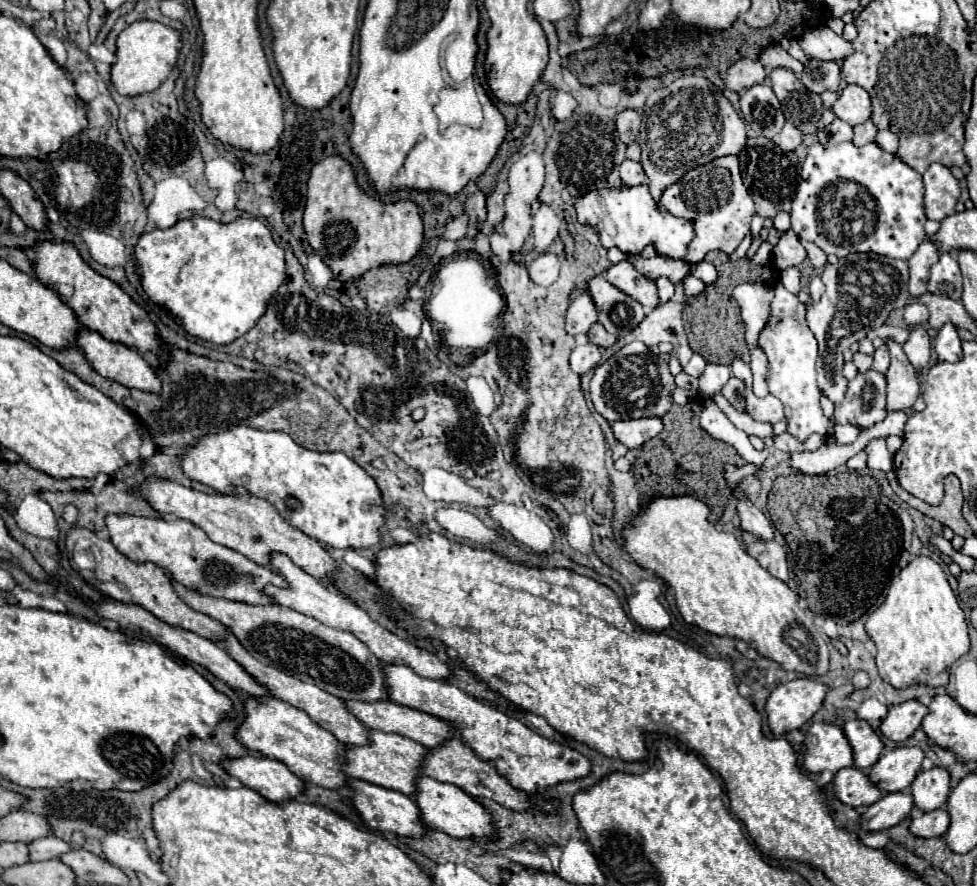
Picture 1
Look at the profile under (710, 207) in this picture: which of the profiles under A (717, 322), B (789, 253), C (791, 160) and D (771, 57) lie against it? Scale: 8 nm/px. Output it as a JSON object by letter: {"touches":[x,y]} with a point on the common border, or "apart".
{"A":{"touches":[716,249]},"B":"apart","C":{"touches":[745,186]},"D":"apart"}

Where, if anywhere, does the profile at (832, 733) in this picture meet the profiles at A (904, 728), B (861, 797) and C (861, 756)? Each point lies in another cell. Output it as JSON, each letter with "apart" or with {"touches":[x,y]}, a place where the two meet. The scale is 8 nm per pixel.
{"A":"apart","B":{"touches":[843,768]},"C":{"touches":[849,744]}}

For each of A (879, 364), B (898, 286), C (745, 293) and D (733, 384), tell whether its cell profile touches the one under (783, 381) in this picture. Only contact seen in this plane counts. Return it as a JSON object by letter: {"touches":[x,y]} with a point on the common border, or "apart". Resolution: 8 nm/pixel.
{"A":"apart","B":{"touches":[817,348]},"C":{"touches":[767,317]},"D":"apart"}

